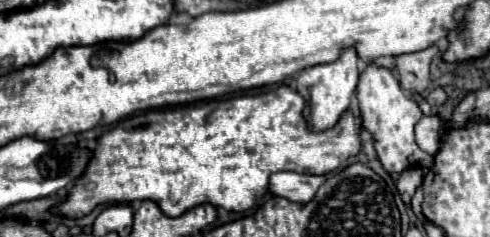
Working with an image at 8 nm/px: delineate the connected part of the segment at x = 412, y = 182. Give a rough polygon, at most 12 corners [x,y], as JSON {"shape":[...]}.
{"shape":[[407,168],[397,180],[397,190],[409,206],[423,182],[421,168]]}

